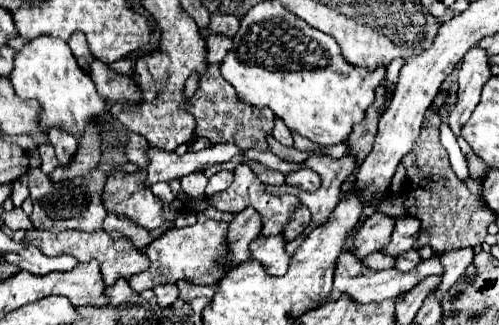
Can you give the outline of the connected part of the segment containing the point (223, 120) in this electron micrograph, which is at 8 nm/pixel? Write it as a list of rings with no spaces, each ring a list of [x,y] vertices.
[[[209,64],[205,74],[201,76],[201,86],[195,96],[189,100],[189,112],[195,118],[195,136],[209,140],[209,144],[235,144],[241,150],[255,148],[267,152],[267,136],[273,130],[275,116],[269,108],[253,108],[241,100],[237,100],[233,86],[225,82],[219,74],[219,64]]]

